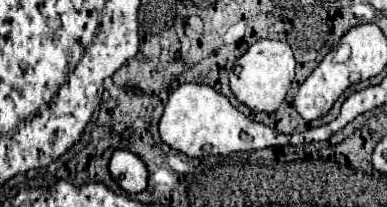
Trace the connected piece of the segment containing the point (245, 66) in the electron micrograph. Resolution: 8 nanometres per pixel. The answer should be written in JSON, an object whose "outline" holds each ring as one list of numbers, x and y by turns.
{"outline":[[260,39,254,45,248,47,248,51,236,59,234,65,242,67,242,73,236,75,230,71,230,89,234,97,248,105,254,111,266,111,272,113,276,111,286,97,286,91,290,89,290,83,294,79,294,53,288,43,282,41,270,41,270,39]]}

